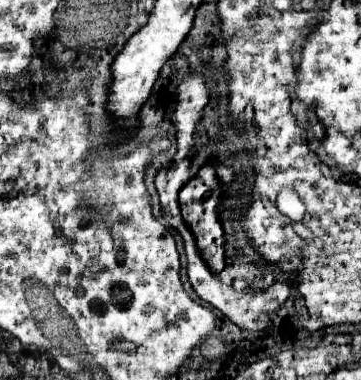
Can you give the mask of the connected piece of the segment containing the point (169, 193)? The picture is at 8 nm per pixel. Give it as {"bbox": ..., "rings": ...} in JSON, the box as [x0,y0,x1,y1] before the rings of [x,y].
{"bbox":[155,155,193,241],"rings":[[[189,155],[175,161],[171,169],[167,169],[165,173],[159,173],[155,177],[155,185],[157,185],[163,215],[165,215],[167,223],[173,229],[177,229],[185,241],[191,241],[193,235],[191,235],[189,227],[183,223],[181,211],[179,211],[179,191],[183,189],[183,185],[189,179],[191,179],[191,159],[189,159]]]}

